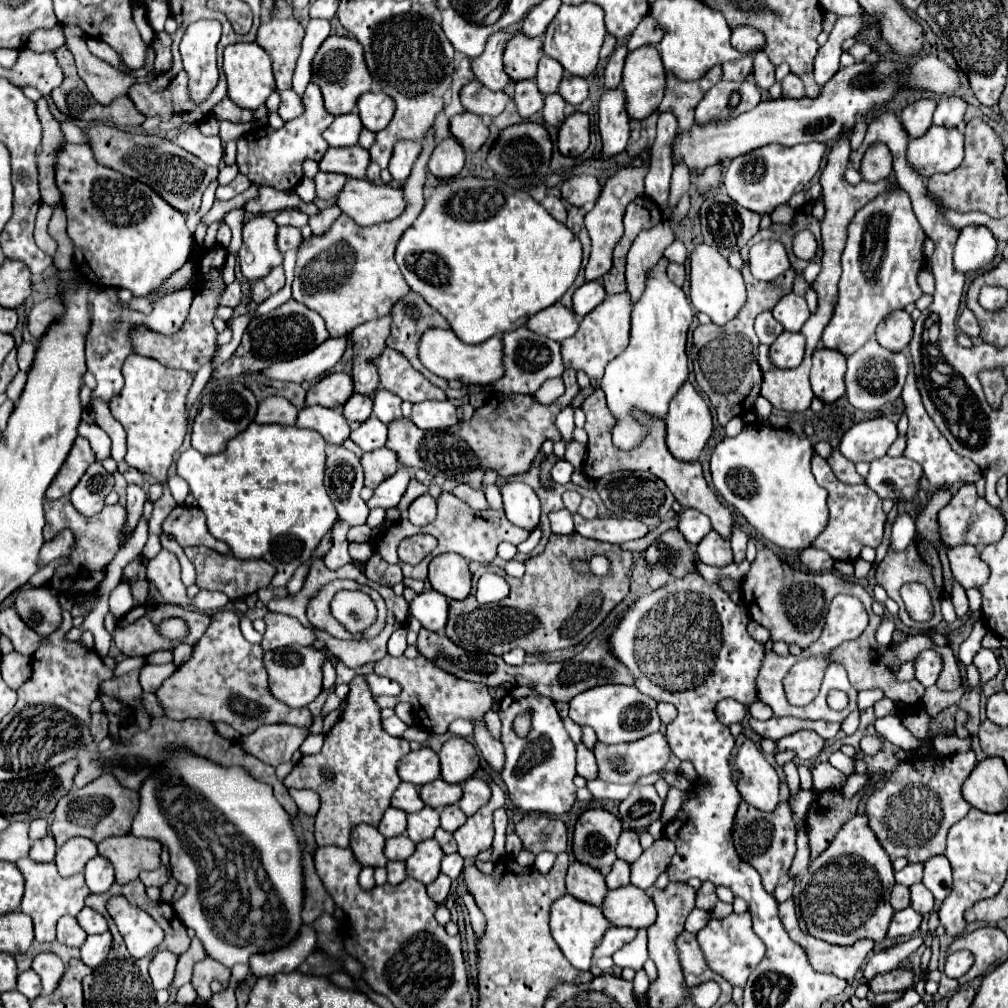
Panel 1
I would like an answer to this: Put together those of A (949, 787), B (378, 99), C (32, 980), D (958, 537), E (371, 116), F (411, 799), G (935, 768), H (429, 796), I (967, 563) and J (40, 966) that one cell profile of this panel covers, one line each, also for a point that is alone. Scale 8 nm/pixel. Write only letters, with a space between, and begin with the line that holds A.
A G
B E
C
D
F
H
I
J

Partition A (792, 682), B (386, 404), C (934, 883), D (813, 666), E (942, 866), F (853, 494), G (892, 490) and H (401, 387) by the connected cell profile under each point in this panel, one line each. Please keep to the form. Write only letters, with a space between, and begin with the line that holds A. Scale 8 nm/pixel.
A D
B
C E
F
G
H

